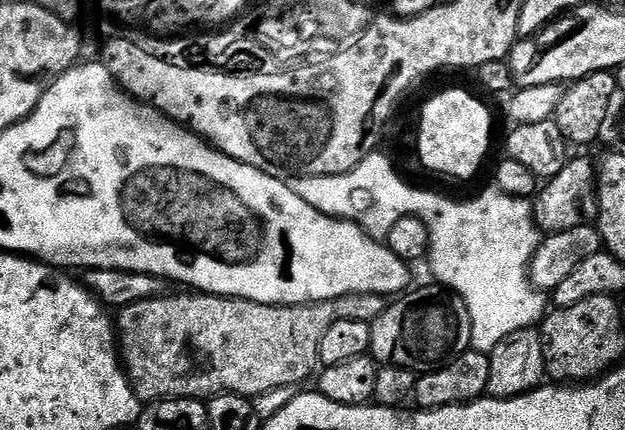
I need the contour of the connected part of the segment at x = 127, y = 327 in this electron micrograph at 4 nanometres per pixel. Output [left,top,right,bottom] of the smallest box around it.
[117,294,385,401]

